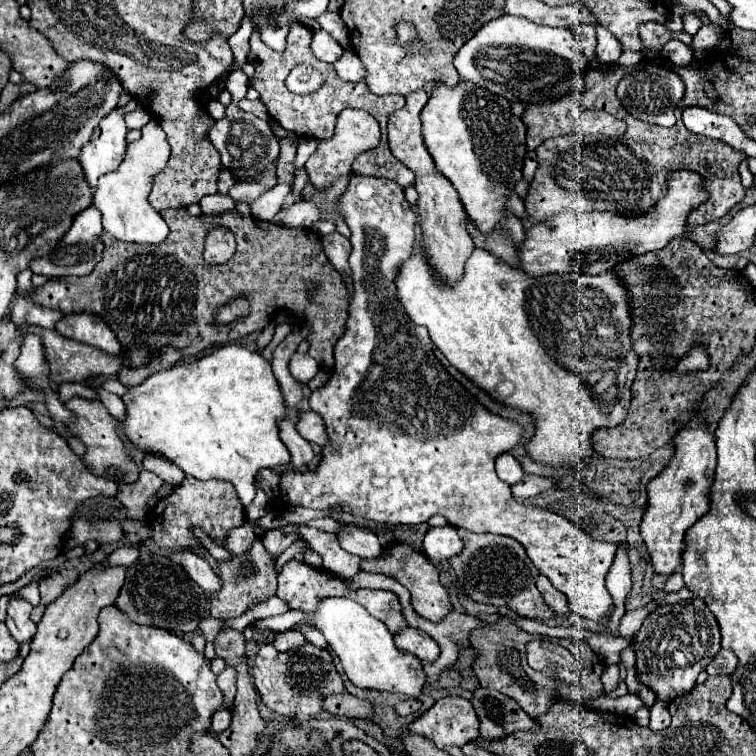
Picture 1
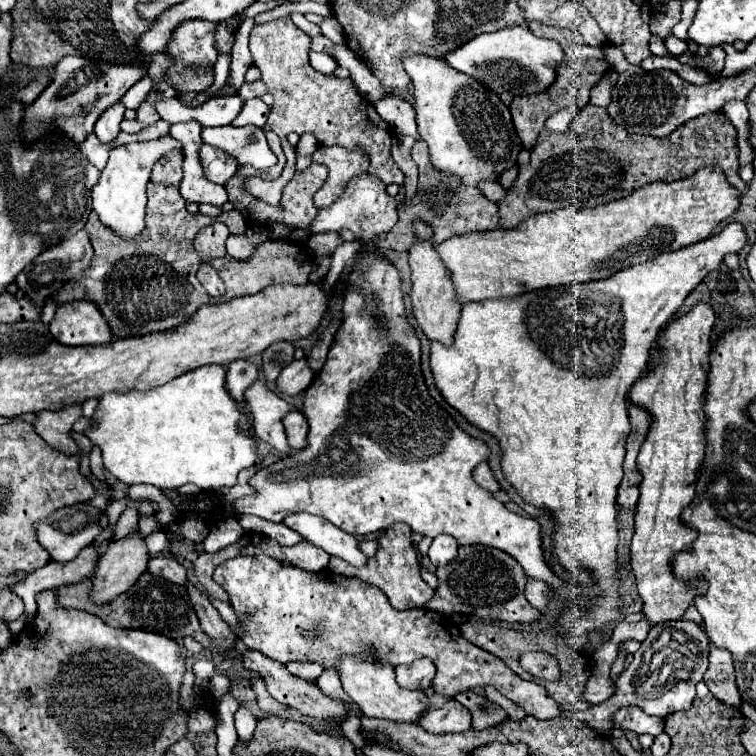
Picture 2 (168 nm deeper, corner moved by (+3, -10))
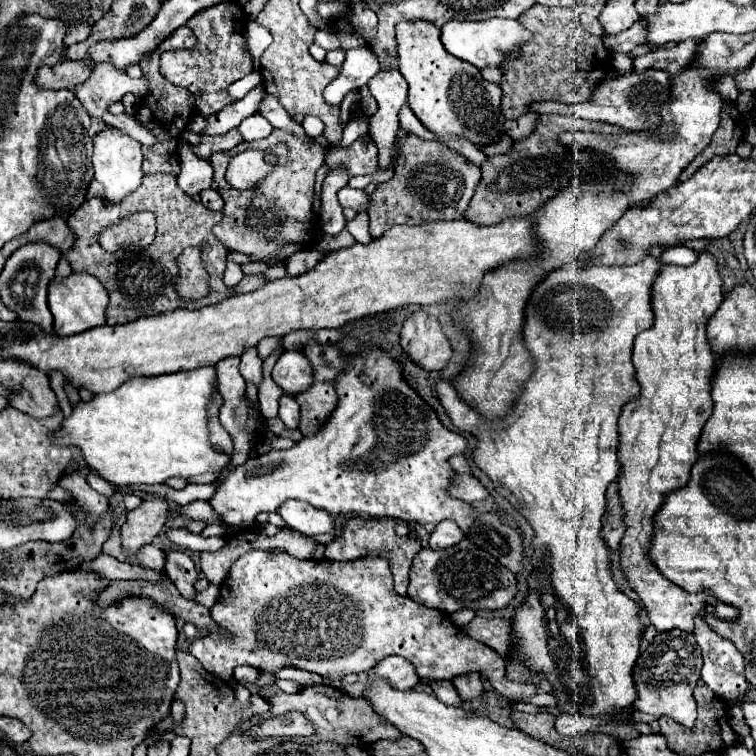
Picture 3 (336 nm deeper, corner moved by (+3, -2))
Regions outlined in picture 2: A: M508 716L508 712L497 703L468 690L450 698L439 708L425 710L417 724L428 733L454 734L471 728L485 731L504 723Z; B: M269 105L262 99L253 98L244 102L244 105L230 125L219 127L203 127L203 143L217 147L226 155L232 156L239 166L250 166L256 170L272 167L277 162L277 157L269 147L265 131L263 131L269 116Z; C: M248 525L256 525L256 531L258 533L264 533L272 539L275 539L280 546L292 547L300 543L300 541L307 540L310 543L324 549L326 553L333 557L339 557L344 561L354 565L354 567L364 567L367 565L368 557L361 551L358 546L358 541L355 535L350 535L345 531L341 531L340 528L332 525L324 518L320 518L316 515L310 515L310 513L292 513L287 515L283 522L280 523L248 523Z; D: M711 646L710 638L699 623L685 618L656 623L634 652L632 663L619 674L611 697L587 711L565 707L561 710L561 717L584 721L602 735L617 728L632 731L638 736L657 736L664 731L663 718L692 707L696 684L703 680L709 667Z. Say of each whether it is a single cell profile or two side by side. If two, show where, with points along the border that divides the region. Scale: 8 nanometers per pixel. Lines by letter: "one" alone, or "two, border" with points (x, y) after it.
A: two, border (452, 698), (455, 698), (469, 713), (471, 727)
B: two, border (230, 124), (237, 126), (254, 124), (262, 128)
C: two, border (283, 521), (294, 530), (304, 539)
D: two, border (662, 718), (650, 715), (635, 705), (621, 706), (612, 715), (615, 727)

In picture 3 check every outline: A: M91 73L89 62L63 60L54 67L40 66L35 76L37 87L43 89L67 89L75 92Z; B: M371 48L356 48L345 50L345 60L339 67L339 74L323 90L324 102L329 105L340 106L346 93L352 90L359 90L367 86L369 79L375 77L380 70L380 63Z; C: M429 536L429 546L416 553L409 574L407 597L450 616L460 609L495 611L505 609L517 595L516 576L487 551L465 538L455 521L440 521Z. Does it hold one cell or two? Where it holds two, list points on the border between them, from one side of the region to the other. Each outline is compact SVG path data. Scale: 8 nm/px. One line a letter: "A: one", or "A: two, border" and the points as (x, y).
A: one
B: one
C: two, border (464, 539), (443, 548), (432, 548), (429, 546)

